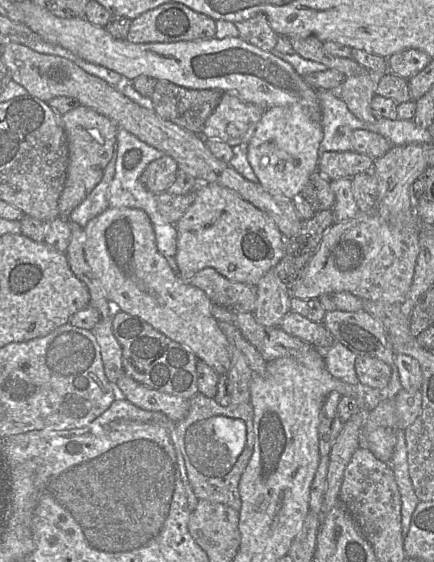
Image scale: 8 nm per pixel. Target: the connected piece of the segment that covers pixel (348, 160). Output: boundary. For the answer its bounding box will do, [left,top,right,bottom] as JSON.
[317,151,374,180]

